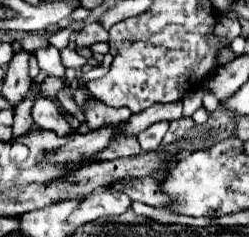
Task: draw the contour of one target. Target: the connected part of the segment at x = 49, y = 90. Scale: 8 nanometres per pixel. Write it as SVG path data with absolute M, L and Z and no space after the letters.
M48 76L44 82L42 82L42 86L40 86L40 96L44 96L44 98L48 98L48 100L52 100L56 106L58 106L58 110L60 112L64 112L64 114L70 114L64 106L60 106L58 104L58 90L62 90L62 80L60 78L56 78L56 76Z

